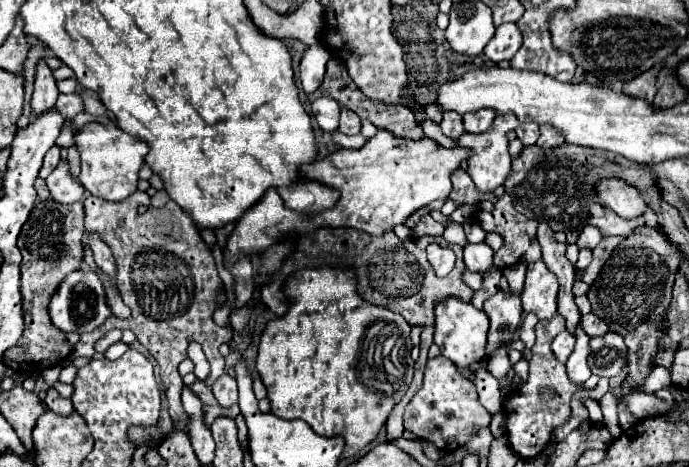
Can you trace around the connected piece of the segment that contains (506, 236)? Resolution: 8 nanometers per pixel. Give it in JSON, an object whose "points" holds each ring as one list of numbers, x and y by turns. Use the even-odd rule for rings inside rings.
{"points":[[502,194,496,200,494,210,480,210,476,212,476,218,484,232,496,232,504,240,502,248,494,254,494,266,502,270,518,264,530,246,530,236,526,234,528,218,514,210,510,196]]}

